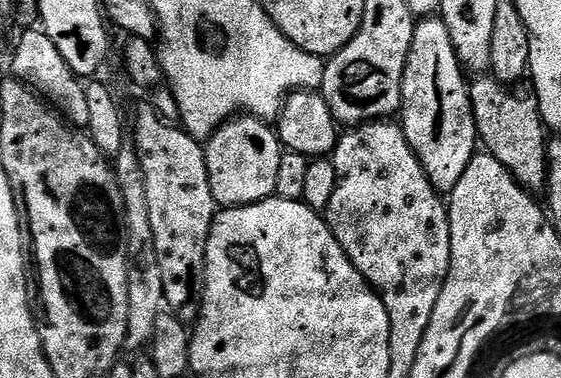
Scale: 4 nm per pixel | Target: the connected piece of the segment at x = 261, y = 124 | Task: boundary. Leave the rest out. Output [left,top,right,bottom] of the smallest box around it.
[204,116,283,207]

